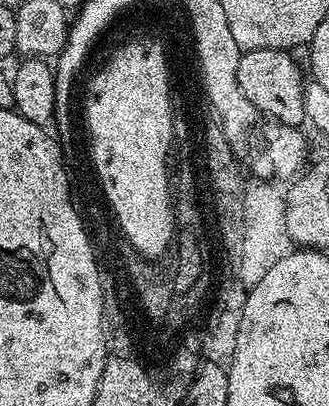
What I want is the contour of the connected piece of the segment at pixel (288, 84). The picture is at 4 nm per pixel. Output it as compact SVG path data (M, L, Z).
M279 49L242 51L239 58L239 87L247 102L251 102L262 117L270 116L270 121L279 124L301 126L306 123L303 94L307 80L301 77L301 68L291 56L288 51Z

